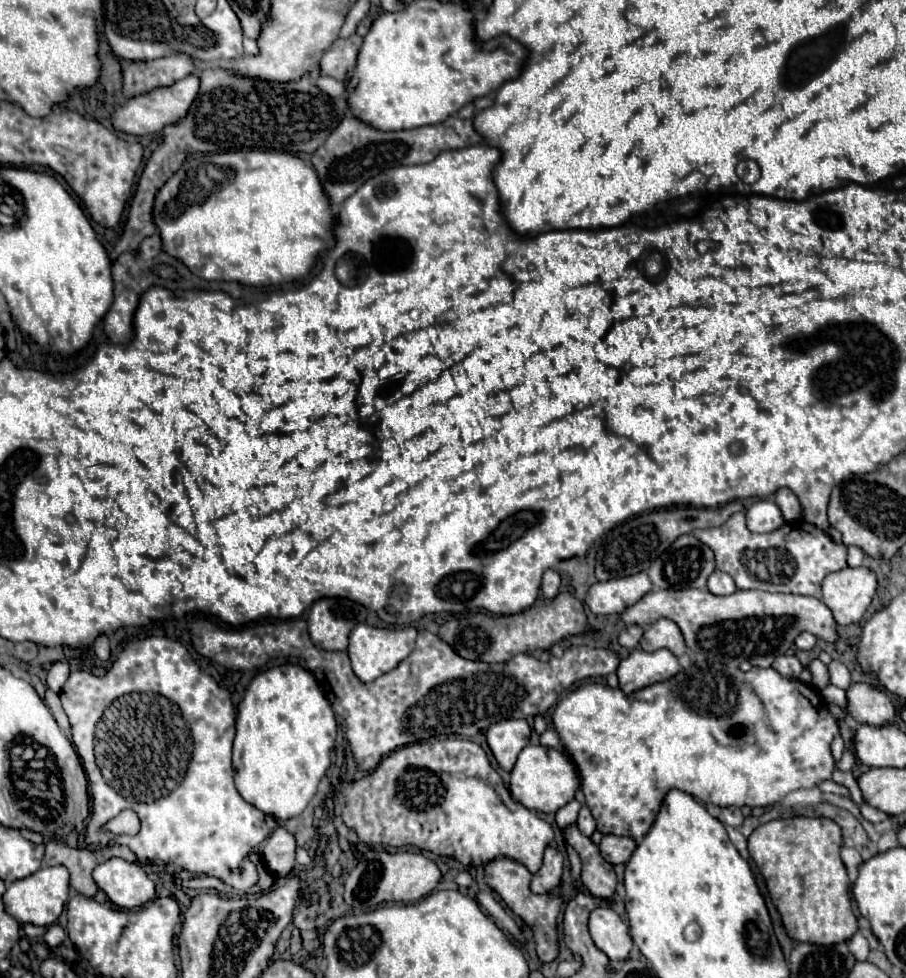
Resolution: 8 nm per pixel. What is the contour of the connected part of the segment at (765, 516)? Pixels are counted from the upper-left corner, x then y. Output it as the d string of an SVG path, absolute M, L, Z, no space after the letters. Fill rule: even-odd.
M759 500L747 508L747 528L751 532L773 532L785 524L779 506L773 500Z

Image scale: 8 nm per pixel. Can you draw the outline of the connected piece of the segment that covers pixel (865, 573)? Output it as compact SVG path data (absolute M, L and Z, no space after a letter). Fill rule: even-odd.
M865 566L843 568L823 580L823 602L839 626L859 622L877 588L877 576Z

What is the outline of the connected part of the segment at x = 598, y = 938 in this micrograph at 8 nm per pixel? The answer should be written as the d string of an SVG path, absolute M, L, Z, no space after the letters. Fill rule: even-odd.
M607 904L595 908L589 916L589 934L599 950L603 950L611 962L627 960L633 948L627 924Z

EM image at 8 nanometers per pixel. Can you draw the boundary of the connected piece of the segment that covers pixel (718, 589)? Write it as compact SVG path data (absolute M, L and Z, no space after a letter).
M715 570L713 574L711 574L711 578L709 578L709 590L713 592L713 594L719 594L719 596L725 596L725 594L733 594L735 590L737 590L737 586L735 586L735 582L733 582L733 578L729 576L729 574L725 574L725 572L721 572L721 570Z

